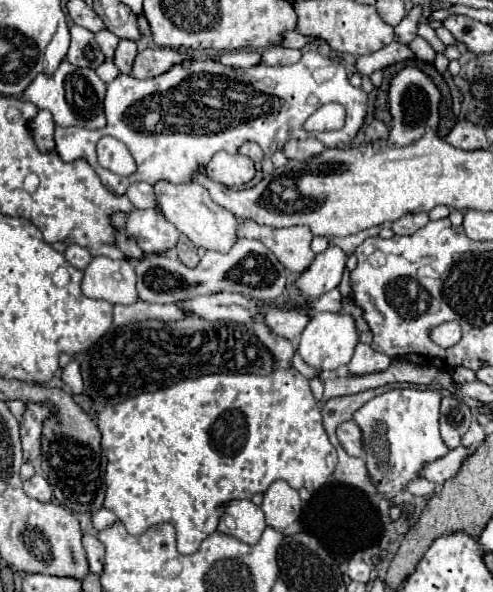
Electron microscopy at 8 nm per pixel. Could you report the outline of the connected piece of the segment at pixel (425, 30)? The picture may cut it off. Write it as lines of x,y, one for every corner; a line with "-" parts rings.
421,22
421,24
419,24
419,36
425,38
425,40
435,48
435,52
439,52
439,54
445,52
445,44
435,36
433,28
431,28
427,22

